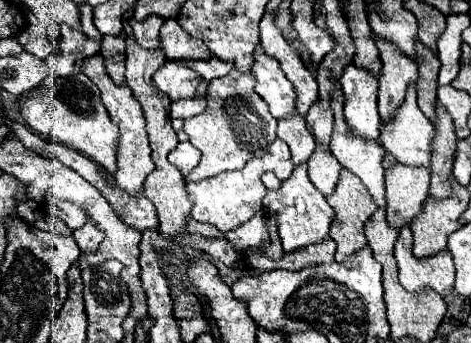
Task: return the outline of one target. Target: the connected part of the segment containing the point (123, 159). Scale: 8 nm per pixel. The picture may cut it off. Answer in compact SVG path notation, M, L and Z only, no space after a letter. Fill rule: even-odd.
M94 55L94 57L86 59L82 71L96 83L96 87L98 87L100 93L102 93L102 103L106 105L106 109L108 109L108 113L110 113L110 119L120 127L120 145L118 145L120 151L118 151L116 185L136 197L136 195L142 193L142 183L144 183L146 175L154 171L154 161L150 159L150 145L148 145L148 137L146 137L146 129L144 129L146 121L144 121L142 107L140 107L140 103L132 97L132 91L130 91L126 85L124 85L124 87L118 87L118 85L106 75L102 55Z

